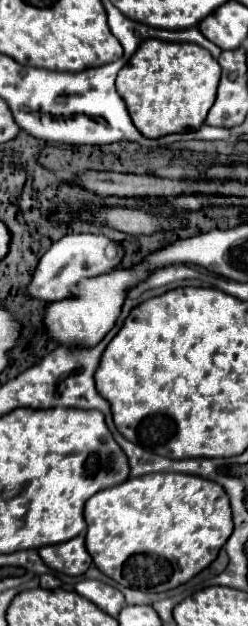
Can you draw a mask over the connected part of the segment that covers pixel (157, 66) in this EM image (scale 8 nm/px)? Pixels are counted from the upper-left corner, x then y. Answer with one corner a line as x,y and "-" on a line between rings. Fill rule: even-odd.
145,39
129,63
119,71
117,93
127,103
135,127
145,137
161,137
199,129
215,103
221,67
211,53
195,43

